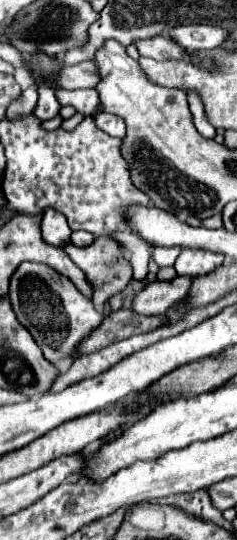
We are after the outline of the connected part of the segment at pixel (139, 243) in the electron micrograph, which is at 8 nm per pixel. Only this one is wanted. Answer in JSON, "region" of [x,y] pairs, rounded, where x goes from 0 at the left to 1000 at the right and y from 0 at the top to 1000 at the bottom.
{"region":[[[544,422],[494,426],[468,433],[477,444],[502,448],[511,459],[527,459],[553,474],[553,493],[561,493],[561,519],[612,522],[620,515],[620,489],[637,481],[637,452],[595,444],[578,433],[553,433]]]}

